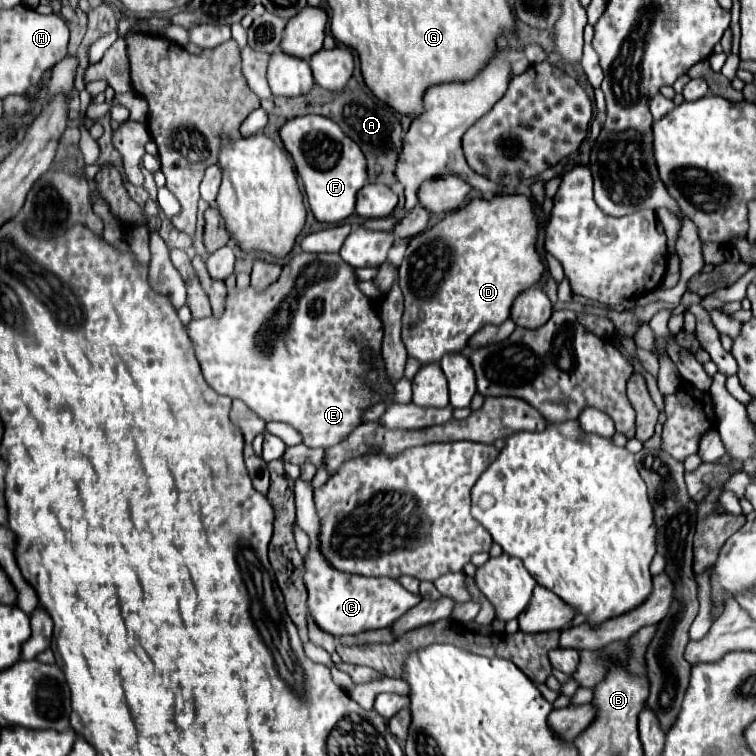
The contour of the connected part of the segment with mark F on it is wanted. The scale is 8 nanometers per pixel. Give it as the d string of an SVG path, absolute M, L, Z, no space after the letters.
M304 115L290 119L280 129L282 143L292 155L296 171L304 183L308 205L322 223L340 223L354 213L356 193L368 183L366 157L360 147L328 117Z

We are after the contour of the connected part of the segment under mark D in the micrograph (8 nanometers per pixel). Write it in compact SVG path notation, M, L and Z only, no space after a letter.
M496 195L490 201L472 199L466 207L448 213L434 227L410 239L400 265L400 289L404 295L402 341L408 355L422 365L436 363L444 353L462 353L474 333L484 325L502 325L518 293L532 287L544 271L536 251L536 215L524 195Z

